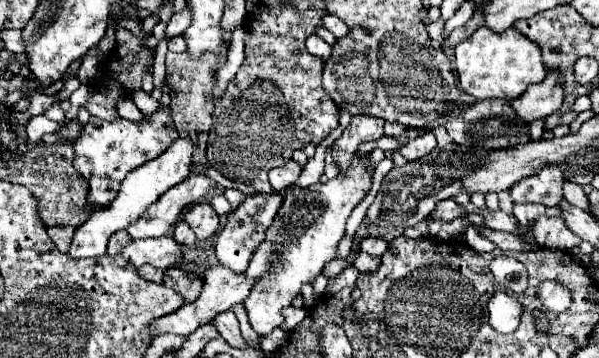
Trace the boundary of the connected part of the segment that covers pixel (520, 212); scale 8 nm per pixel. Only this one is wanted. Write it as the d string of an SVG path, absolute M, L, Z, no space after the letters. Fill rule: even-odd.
M514 206L514 216L518 221L518 228L521 230L520 238L536 245L536 240L530 234L530 226L538 216L548 216L548 218L560 218L564 212L560 208L548 208L548 206Z

